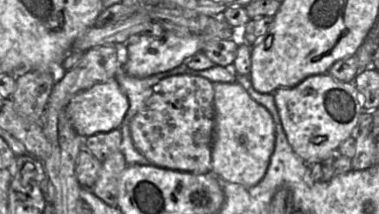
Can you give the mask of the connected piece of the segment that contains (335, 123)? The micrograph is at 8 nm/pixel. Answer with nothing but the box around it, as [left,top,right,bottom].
[273,73,363,162]

